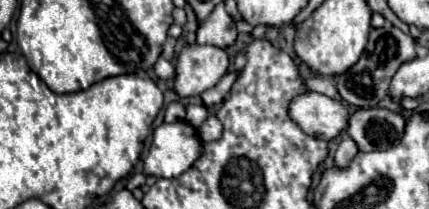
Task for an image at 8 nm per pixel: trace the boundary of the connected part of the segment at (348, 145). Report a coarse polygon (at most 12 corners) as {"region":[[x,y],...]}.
{"region":[[342,136],[336,156],[336,168],[348,168],[356,154],[356,142]]}

